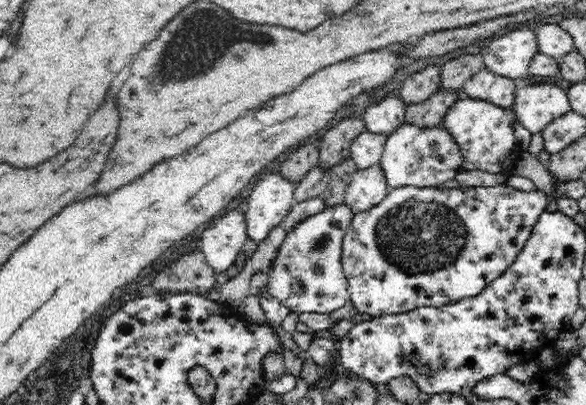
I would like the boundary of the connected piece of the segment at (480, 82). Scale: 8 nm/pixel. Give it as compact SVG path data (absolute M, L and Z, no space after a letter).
M483 67L465 81L461 94L477 100L486 100L501 108L512 108L516 95L515 82L510 78L493 74Z

